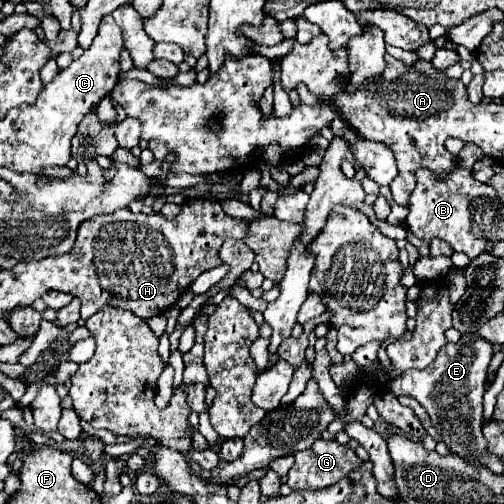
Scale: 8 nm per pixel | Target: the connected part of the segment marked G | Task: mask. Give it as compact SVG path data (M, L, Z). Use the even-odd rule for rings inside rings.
M318 439L306 451L298 451L294 457L296 463L286 481L294 491L326 489L362 465L362 459L348 445L324 439Z

